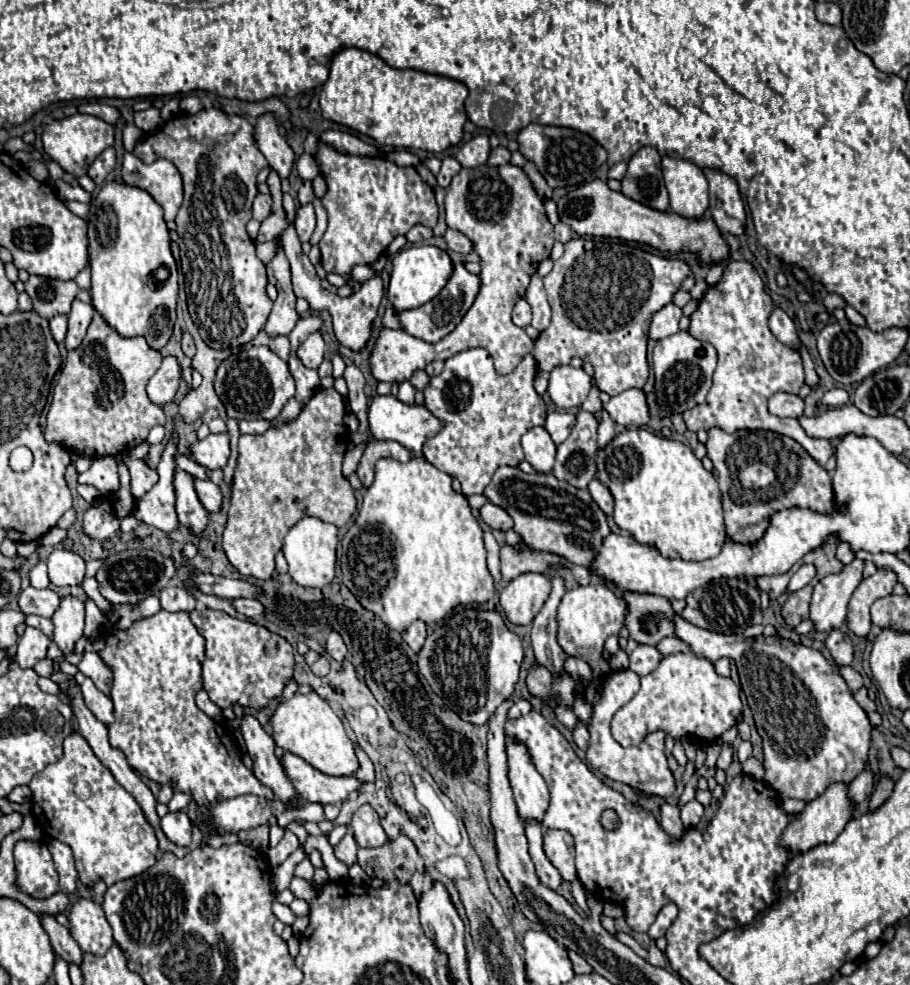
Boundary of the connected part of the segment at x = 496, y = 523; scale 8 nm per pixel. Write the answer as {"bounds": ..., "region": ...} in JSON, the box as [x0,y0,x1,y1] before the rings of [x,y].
{"bounds":[481,503,513,531],"region":[[[485,503],[481,507],[481,519],[491,529],[501,529],[501,531],[513,529],[513,519],[509,517],[509,513],[505,509],[501,509],[499,505],[493,505],[493,503]]]}

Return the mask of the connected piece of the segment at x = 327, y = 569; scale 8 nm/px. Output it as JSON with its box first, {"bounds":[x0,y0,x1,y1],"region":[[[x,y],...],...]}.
{"bounds":[283,517,337,587],"region":[[[303,517],[295,523],[283,541],[283,555],[289,563],[289,575],[303,587],[325,587],[335,577],[335,549],[337,549],[337,527],[315,517]]]}

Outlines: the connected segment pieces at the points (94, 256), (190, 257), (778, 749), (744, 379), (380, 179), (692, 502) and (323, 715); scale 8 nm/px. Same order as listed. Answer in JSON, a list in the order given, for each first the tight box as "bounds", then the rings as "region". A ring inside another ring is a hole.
[{"bounds":[89,181,179,349],"region":[[[107,181],[103,187],[97,189],[95,197],[93,197],[93,203],[89,205],[91,211],[89,211],[89,251],[91,251],[91,299],[93,299],[93,307],[95,311],[99,311],[103,315],[103,319],[123,337],[135,337],[135,335],[143,335],[147,339],[147,343],[153,347],[153,349],[163,349],[163,345],[169,341],[171,333],[173,333],[173,325],[175,325],[175,301],[177,301],[177,291],[179,291],[179,285],[177,285],[177,263],[173,259],[173,253],[171,253],[171,239],[169,239],[169,229],[165,225],[165,219],[163,219],[163,207],[145,191],[145,189],[139,189],[139,187],[131,187],[123,181]],[[157,267],[165,267],[169,271],[167,279],[159,281],[155,279],[153,271]]]},{"bounds":[133,109,273,349],"region":[[[203,109],[197,115],[177,115],[167,121],[157,133],[143,137],[133,155],[145,163],[153,163],[159,157],[169,159],[183,177],[185,199],[177,215],[177,233],[181,249],[181,269],[185,275],[185,291],[189,315],[199,325],[201,339],[211,349],[235,349],[251,343],[263,329],[273,301],[267,295],[267,273],[263,261],[255,255],[255,243],[247,235],[247,223],[251,221],[251,203],[257,195],[257,173],[267,167],[267,159],[255,143],[255,127],[239,115],[227,115],[219,109]]]},{"bounds":[675,617,871,801],"region":[[[675,617],[675,635],[691,645],[693,653],[705,657],[709,661],[717,661],[717,657],[729,657],[737,663],[741,683],[745,687],[745,697],[755,717],[755,725],[759,735],[763,737],[763,751],[765,751],[765,783],[779,793],[781,799],[803,799],[813,801],[819,797],[825,787],[833,781],[853,781],[867,765],[867,751],[871,743],[871,723],[867,713],[859,707],[853,693],[849,691],[847,683],[839,673],[833,673],[831,663],[815,649],[795,643],[783,643],[783,659],[781,659],[781,641],[759,635],[747,639],[743,635],[723,635],[715,631],[701,629],[697,625],[687,623],[683,617]]]},{"bounds":[683,261,833,465],"region":[[[747,261],[729,263],[725,277],[717,285],[709,287],[705,297],[699,301],[699,307],[691,315],[689,333],[699,341],[711,343],[719,353],[719,363],[707,401],[687,409],[683,413],[683,421],[689,431],[709,429],[715,425],[727,433],[735,433],[739,429],[775,431],[779,435],[793,437],[819,465],[825,465],[825,461],[833,455],[827,439],[809,437],[797,419],[781,419],[771,415],[767,409],[767,401],[773,393],[799,393],[801,385],[805,383],[801,355],[791,353],[791,349],[785,345],[779,345],[769,329],[773,309],[775,303],[763,289],[757,269]]]},{"bounds":[315,143,437,279],"region":[[[325,143],[319,145],[319,153],[315,159],[319,163],[321,175],[327,181],[327,193],[321,201],[329,213],[329,227],[319,243],[325,271],[339,273],[349,279],[353,265],[369,265],[371,261],[377,261],[381,253],[389,247],[389,243],[397,235],[405,235],[407,229],[411,229],[413,225],[421,223],[431,229],[437,225],[437,205],[433,189],[425,181],[421,181],[413,167],[399,167],[383,157],[341,155]]]},{"bounds":[595,429,725,561],"region":[[[627,429],[613,437],[607,447],[597,451],[597,475],[595,479],[601,481],[615,499],[615,523],[629,531],[639,543],[655,545],[665,557],[681,557],[685,561],[703,561],[711,559],[723,547],[725,523],[723,523],[723,509],[721,509],[721,491],[711,471],[705,471],[701,461],[695,453],[679,443],[665,437],[657,437],[645,429]]]},{"bounds":[269,691,359,775],"region":[[[315,691],[307,695],[295,693],[291,699],[281,701],[273,711],[269,725],[273,731],[271,735],[275,739],[275,745],[299,755],[325,775],[353,775],[359,767],[353,751],[353,741],[347,737],[341,719],[331,709],[331,705]]]}]

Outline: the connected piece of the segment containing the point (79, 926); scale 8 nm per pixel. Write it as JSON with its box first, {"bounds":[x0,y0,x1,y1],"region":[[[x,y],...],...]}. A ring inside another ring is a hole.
{"bounds":[69,899,113,955],"region":[[[79,899],[71,905],[69,931],[79,947],[87,953],[105,955],[113,945],[111,927],[105,913],[93,899]]]}

